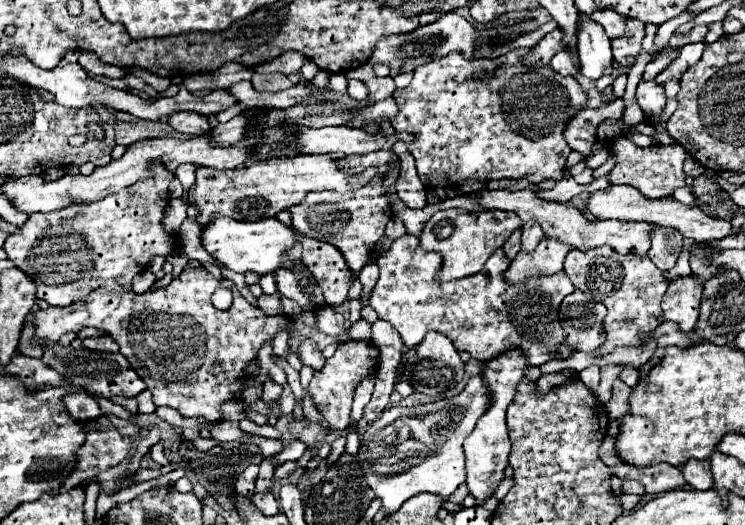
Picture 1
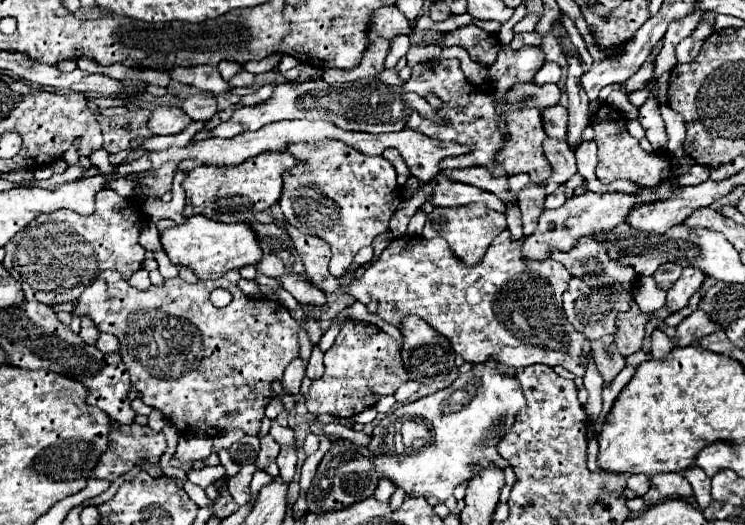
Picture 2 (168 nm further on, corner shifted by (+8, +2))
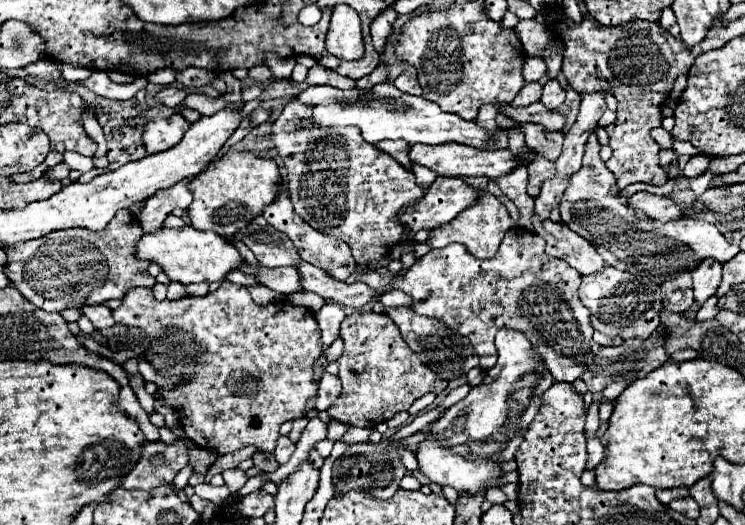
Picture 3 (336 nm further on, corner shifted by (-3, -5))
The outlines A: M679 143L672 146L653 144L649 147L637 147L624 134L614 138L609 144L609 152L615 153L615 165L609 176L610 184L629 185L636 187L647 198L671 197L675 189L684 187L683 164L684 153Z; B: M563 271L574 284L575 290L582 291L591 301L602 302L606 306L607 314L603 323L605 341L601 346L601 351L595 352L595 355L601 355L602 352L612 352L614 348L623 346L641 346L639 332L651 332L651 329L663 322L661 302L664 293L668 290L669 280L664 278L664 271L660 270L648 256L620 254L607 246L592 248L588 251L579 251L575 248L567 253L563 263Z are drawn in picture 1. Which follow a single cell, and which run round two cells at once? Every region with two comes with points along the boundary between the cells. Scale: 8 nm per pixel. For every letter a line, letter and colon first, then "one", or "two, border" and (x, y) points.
A: one
B: one

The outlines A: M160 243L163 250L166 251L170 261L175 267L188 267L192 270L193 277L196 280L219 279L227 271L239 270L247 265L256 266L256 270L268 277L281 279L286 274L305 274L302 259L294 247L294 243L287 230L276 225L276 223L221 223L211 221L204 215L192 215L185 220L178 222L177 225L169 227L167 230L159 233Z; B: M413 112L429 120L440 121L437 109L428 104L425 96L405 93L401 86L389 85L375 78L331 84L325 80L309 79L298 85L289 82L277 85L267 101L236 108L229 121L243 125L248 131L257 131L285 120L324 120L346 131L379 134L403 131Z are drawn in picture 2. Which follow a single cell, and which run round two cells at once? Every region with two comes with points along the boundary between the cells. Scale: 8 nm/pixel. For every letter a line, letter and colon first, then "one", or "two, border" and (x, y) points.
A: two, border (249, 224), (248, 226), (254, 232), (261, 250), (261, 256), (256, 265)
B: one

